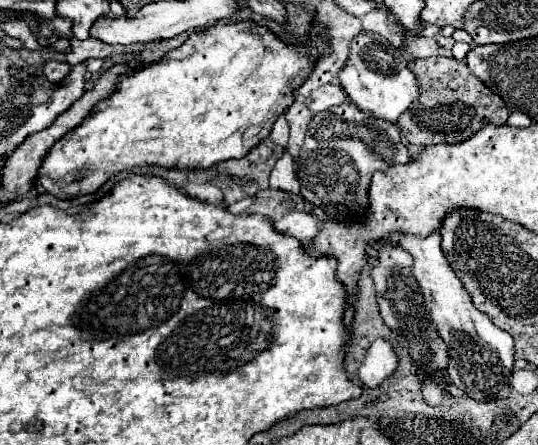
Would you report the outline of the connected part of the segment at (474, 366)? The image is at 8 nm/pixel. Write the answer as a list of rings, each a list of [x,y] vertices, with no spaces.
[[[400,234],[398,244],[414,258],[412,276],[420,284],[420,294],[426,302],[426,314],[430,322],[436,324],[436,330],[450,352],[450,382],[474,400],[506,398],[510,394],[514,340],[508,332],[494,326],[486,314],[474,308],[470,294],[464,290],[462,282],[458,280],[446,256],[442,254],[440,234],[432,234],[428,238]]]

